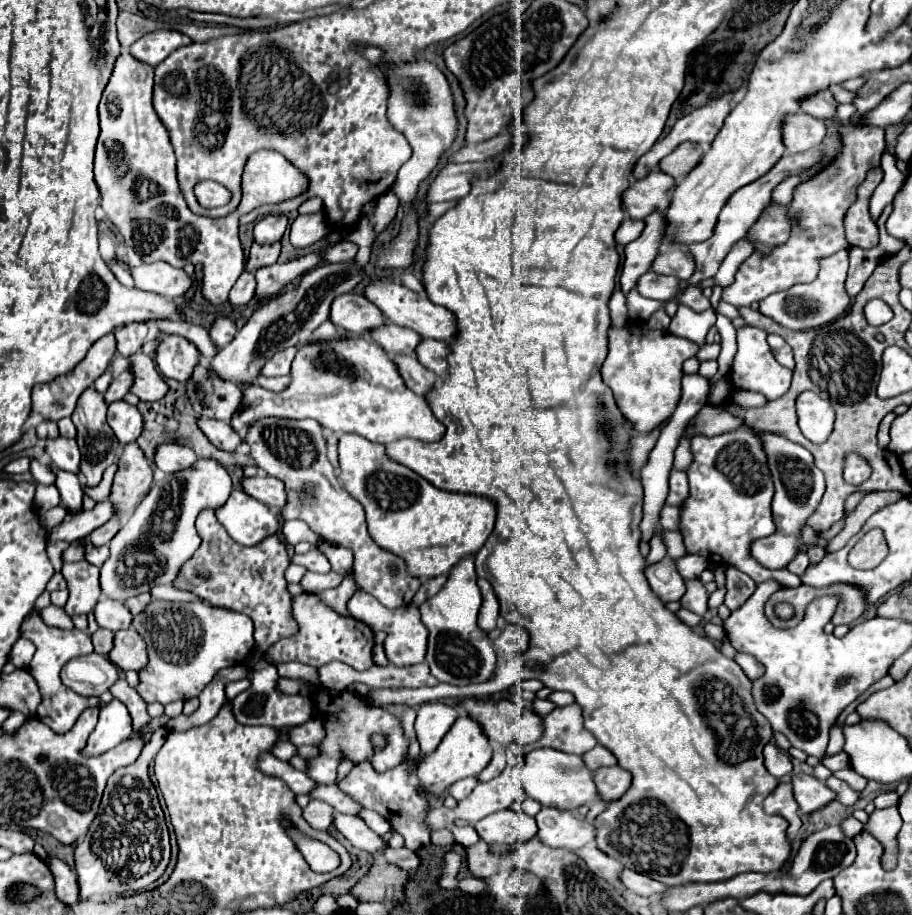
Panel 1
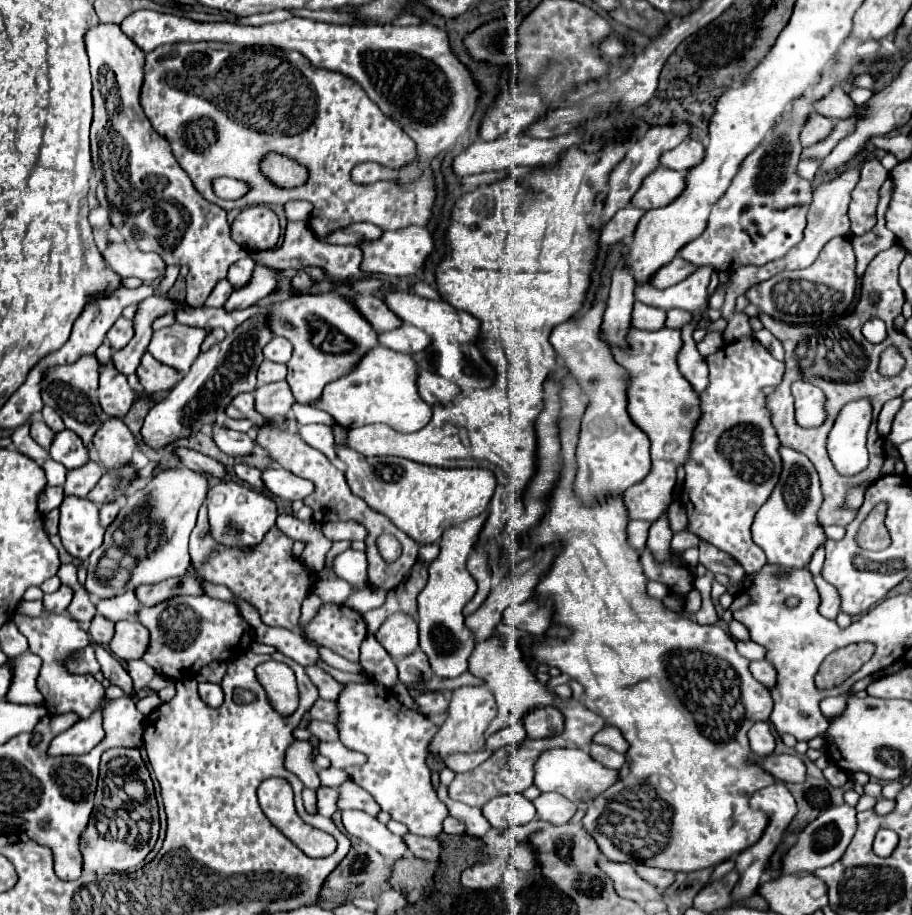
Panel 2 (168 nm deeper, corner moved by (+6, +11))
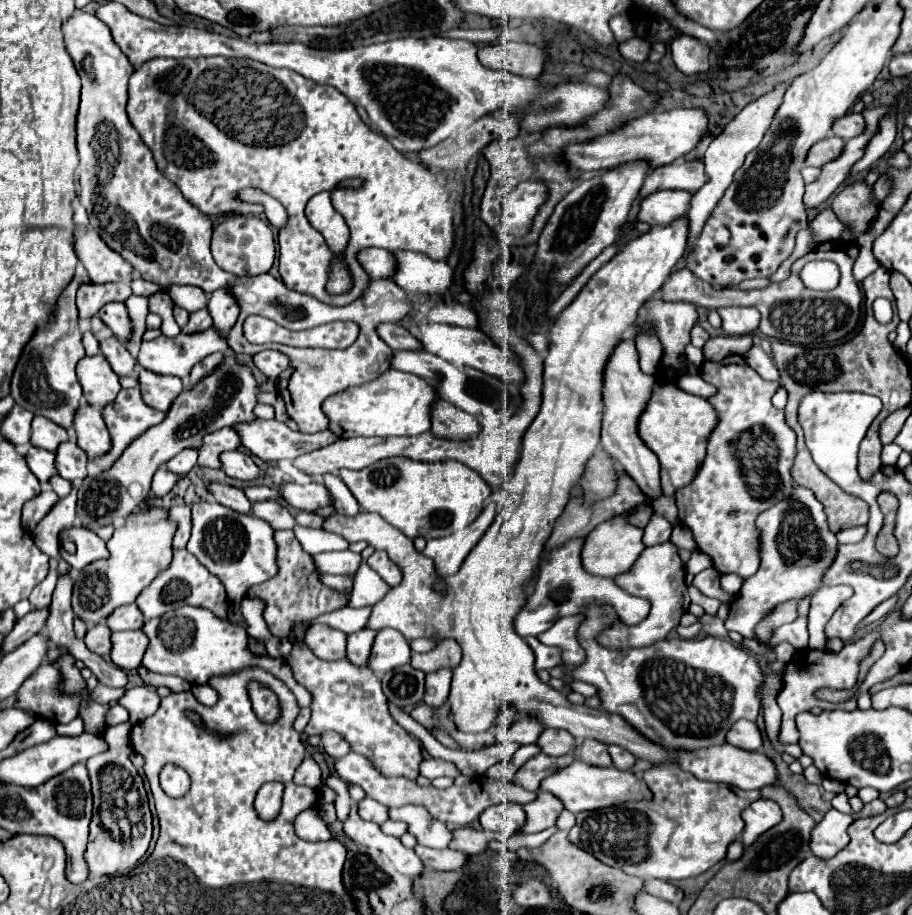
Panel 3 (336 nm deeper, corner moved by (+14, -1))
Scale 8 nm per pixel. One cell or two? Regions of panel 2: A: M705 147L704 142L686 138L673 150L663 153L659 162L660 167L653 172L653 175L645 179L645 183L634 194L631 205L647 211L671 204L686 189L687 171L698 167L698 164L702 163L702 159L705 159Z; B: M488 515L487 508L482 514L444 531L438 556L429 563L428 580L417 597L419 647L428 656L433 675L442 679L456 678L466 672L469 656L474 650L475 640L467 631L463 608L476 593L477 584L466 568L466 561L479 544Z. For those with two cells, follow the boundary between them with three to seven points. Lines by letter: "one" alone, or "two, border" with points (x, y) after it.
A: two, border (660, 165), (674, 170), (682, 170), (686, 173)
B: one

